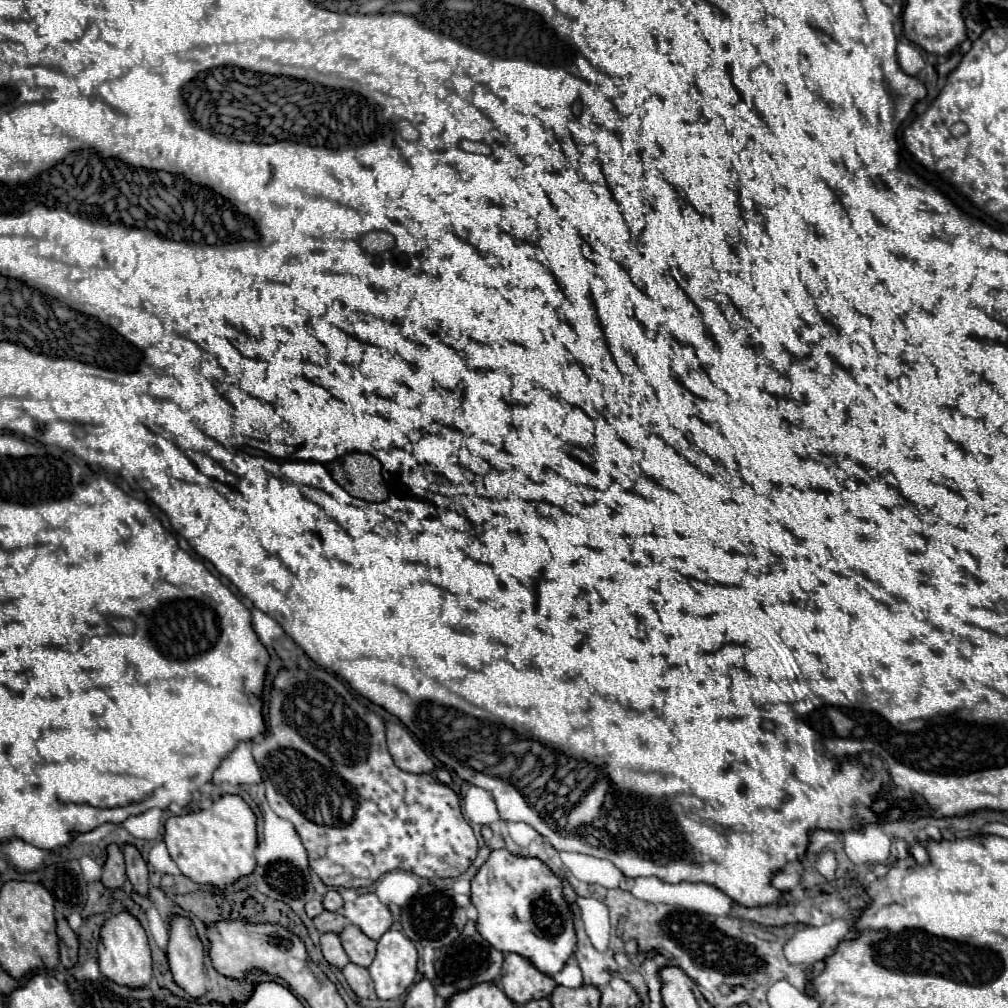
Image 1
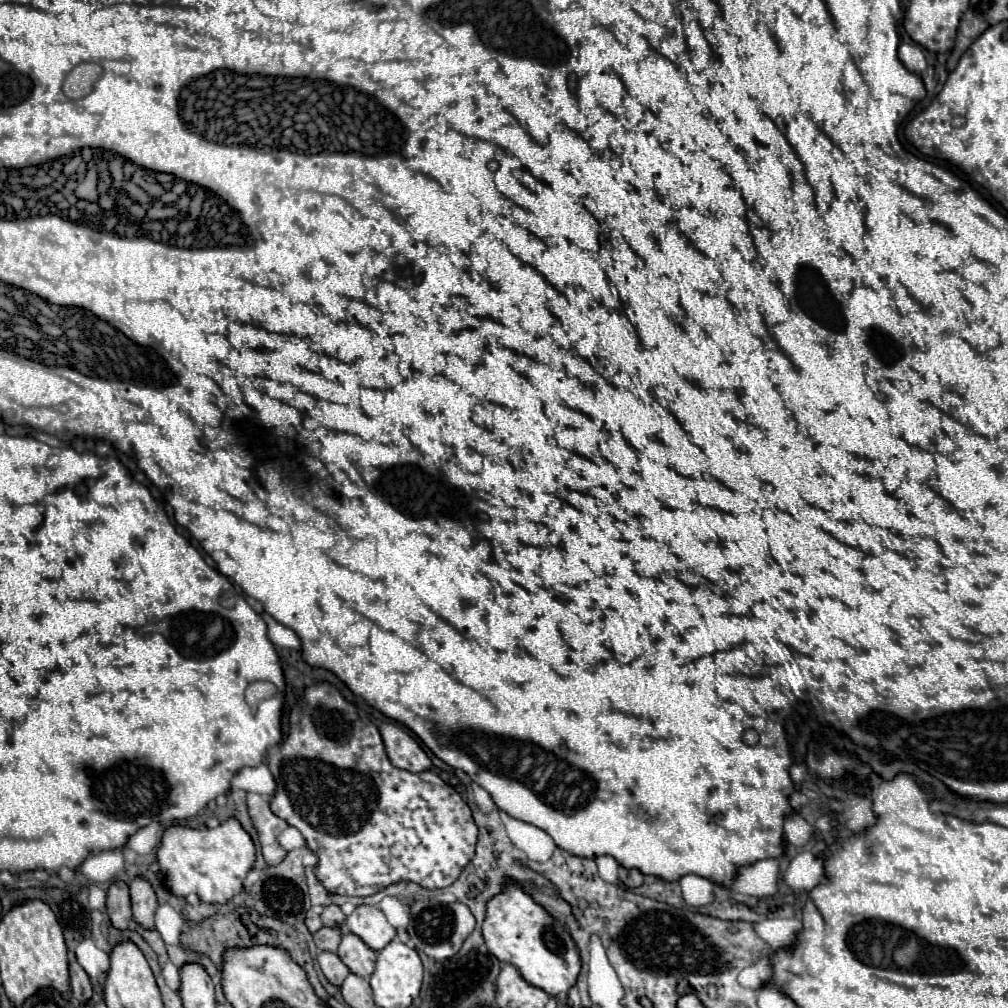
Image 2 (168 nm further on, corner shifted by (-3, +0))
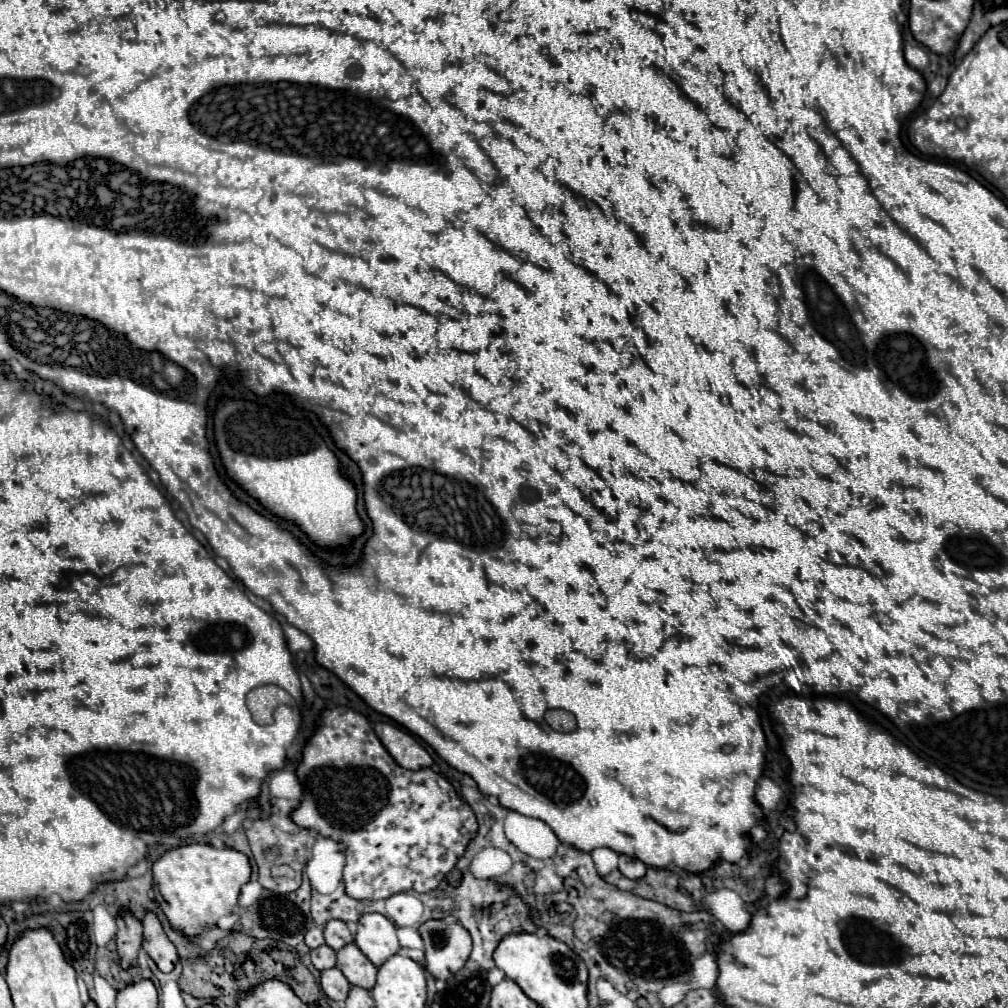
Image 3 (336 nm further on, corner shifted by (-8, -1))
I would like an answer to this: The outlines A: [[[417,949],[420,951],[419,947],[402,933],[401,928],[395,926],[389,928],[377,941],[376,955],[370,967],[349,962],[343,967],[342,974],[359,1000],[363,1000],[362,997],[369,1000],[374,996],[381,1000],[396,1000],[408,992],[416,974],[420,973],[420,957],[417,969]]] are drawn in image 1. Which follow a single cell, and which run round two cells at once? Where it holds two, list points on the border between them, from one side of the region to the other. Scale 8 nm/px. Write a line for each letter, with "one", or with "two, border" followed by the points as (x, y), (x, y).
A: two, border (368, 968), (373, 981), (375, 995)

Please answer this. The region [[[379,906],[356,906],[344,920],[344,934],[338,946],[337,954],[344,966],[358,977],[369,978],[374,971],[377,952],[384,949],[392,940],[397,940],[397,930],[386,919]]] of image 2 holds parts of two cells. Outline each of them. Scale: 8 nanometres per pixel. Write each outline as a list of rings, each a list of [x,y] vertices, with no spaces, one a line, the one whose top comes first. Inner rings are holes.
[[[356,906],[344,920],[344,931],[358,935],[370,949],[378,952],[392,940],[397,940],[397,930],[386,919],[379,906]]]
[[[344,931],[337,950],[338,957],[351,973],[369,978],[374,971],[377,952],[352,932]]]

